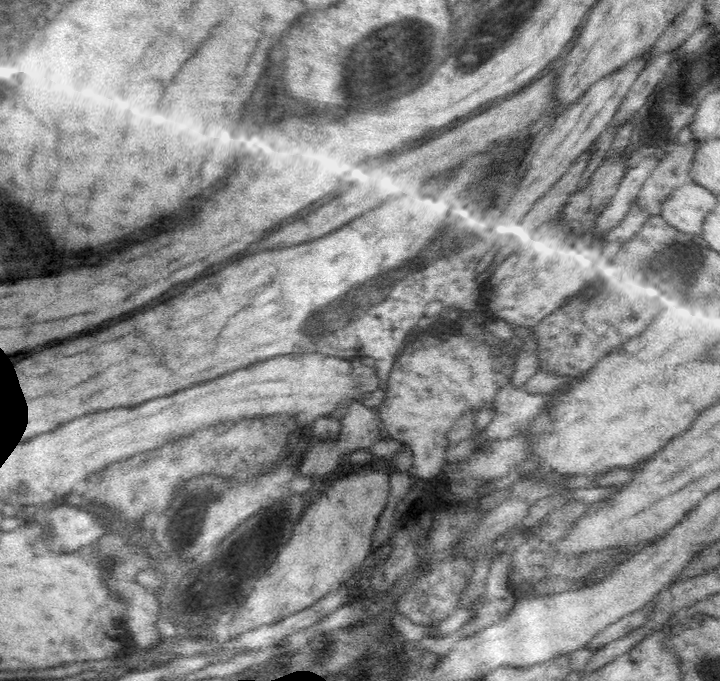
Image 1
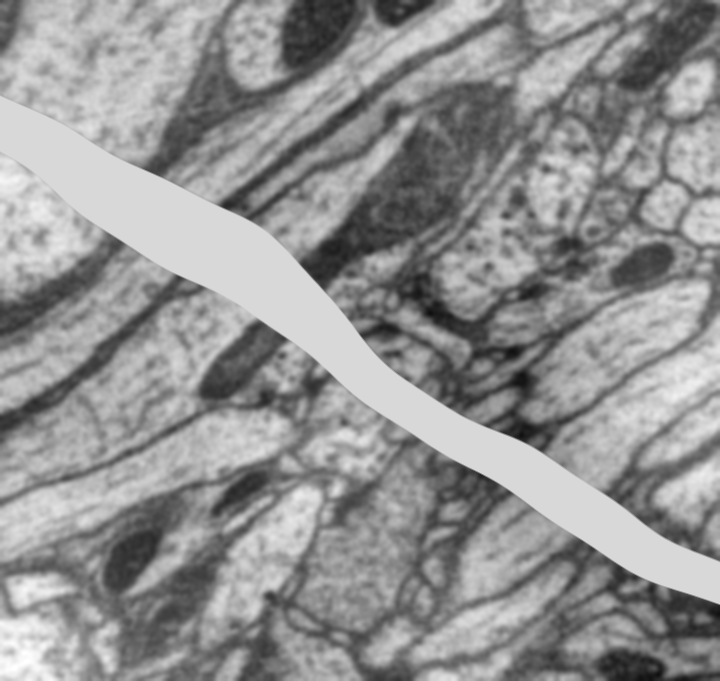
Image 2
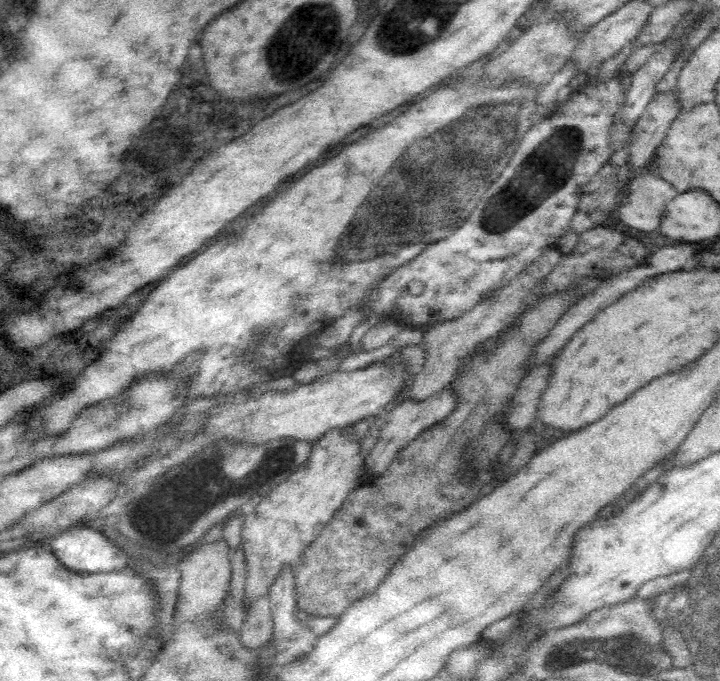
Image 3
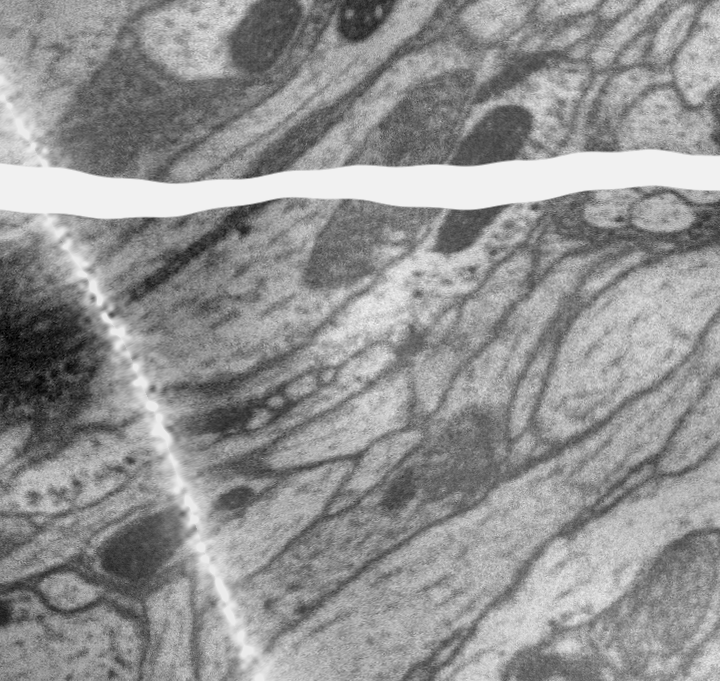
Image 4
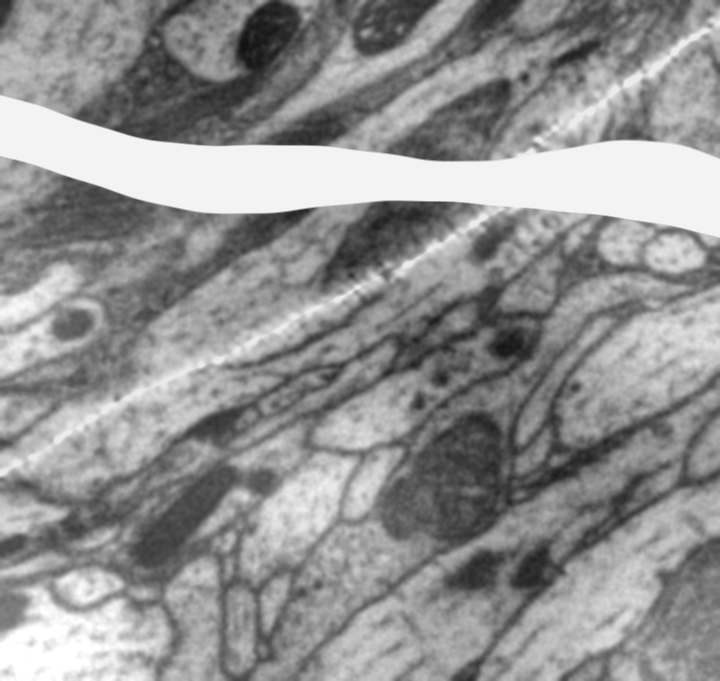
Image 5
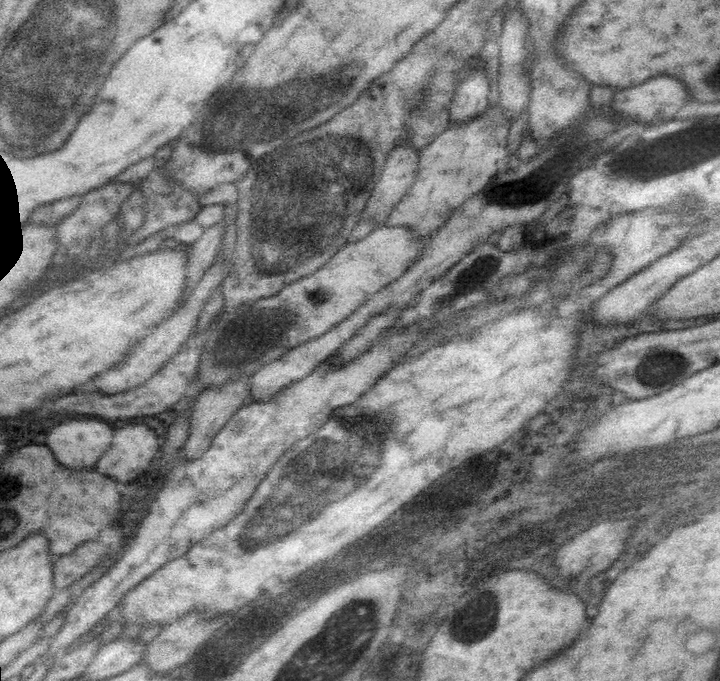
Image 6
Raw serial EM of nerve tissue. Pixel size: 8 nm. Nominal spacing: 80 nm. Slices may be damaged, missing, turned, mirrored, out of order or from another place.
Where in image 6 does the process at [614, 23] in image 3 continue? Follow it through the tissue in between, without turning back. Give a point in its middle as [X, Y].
[116, 656]

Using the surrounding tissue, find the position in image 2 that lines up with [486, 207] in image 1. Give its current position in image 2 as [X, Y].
[433, 184]

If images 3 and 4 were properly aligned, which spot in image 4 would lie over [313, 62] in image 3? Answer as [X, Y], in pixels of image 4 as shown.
[276, 59]

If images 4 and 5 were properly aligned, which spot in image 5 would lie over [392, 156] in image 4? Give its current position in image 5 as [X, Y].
[401, 218]

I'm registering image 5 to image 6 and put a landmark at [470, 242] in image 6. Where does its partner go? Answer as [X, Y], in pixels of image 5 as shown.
[287, 427]

